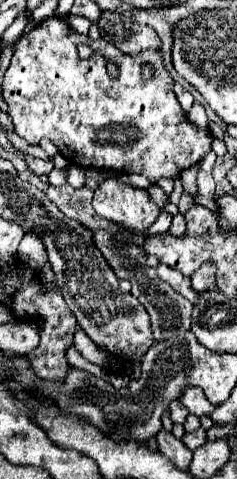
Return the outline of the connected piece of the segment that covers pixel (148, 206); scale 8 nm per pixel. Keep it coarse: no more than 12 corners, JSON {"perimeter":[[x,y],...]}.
{"perimeter":[[119,177],[99,183],[93,209],[141,233],[161,211],[145,189]]}

